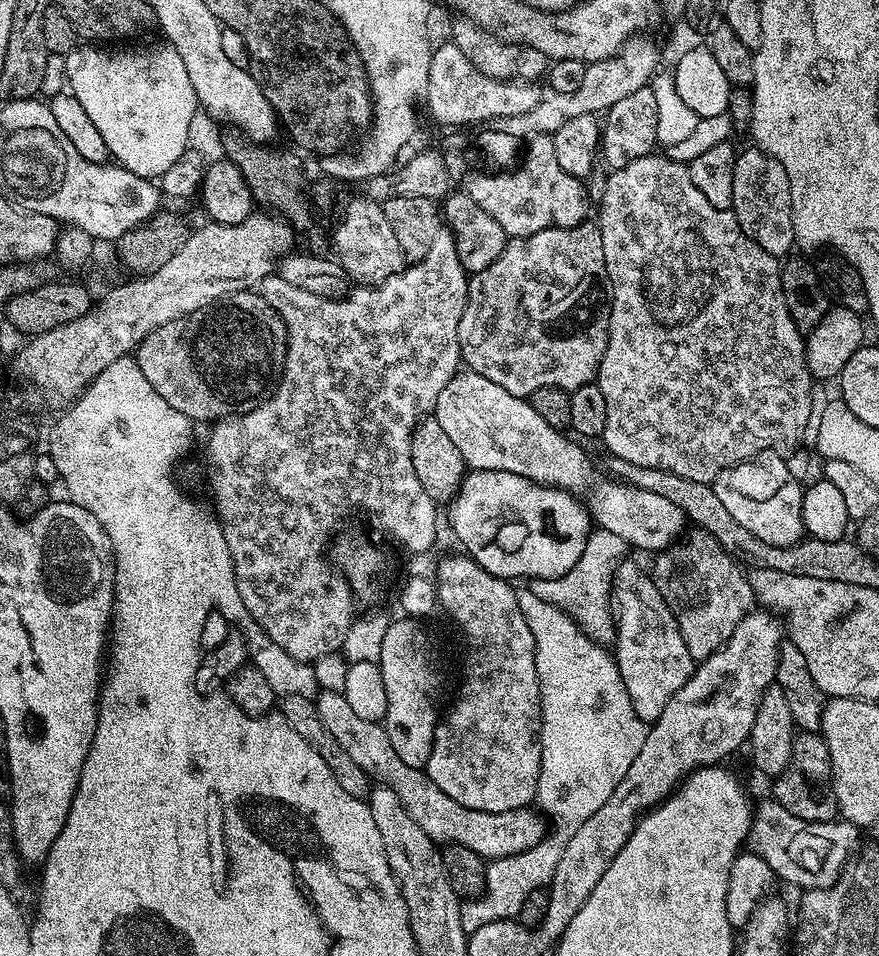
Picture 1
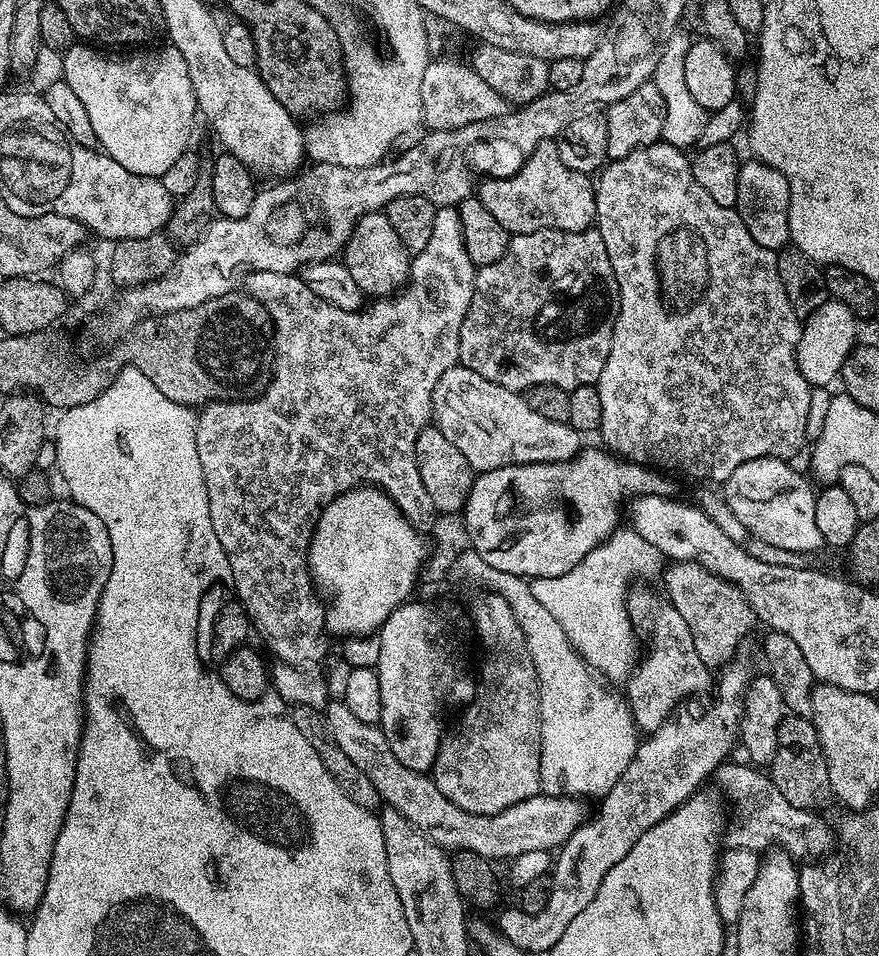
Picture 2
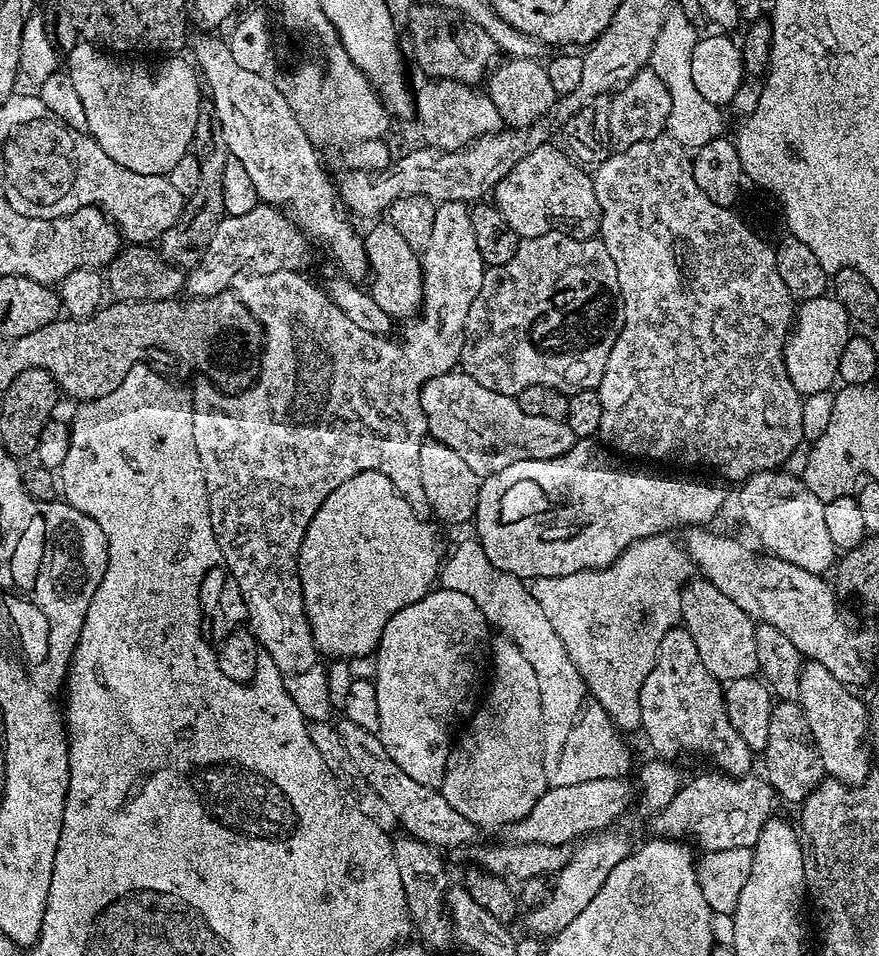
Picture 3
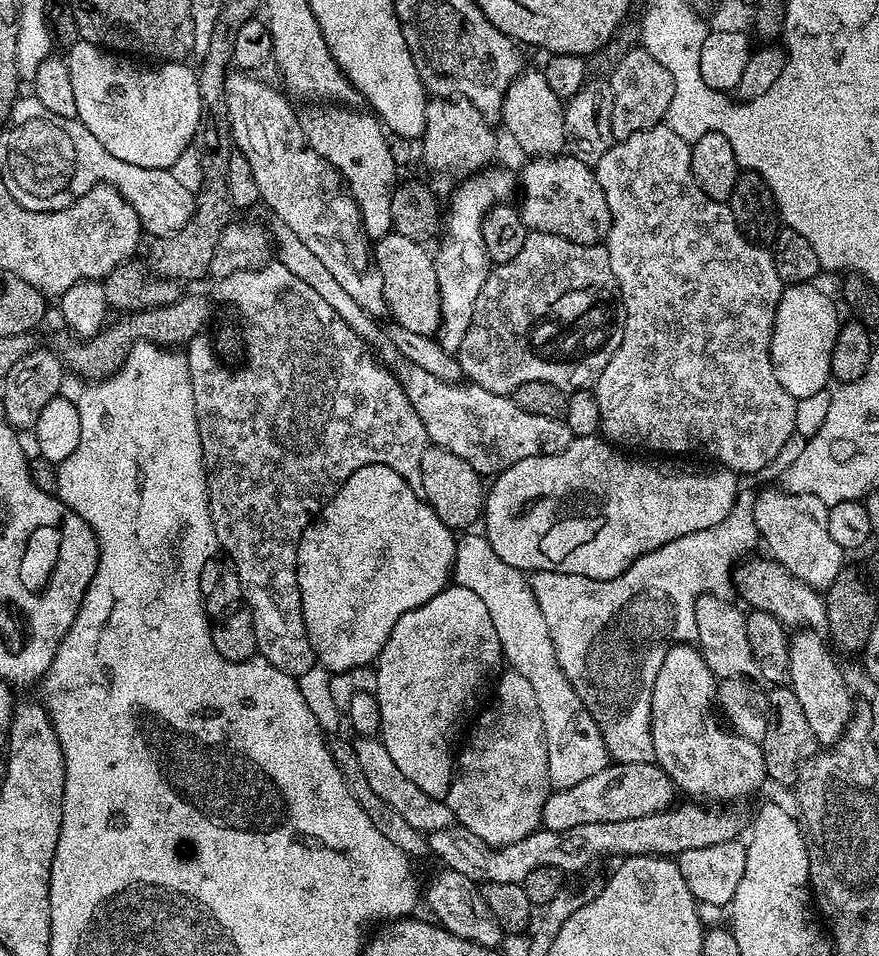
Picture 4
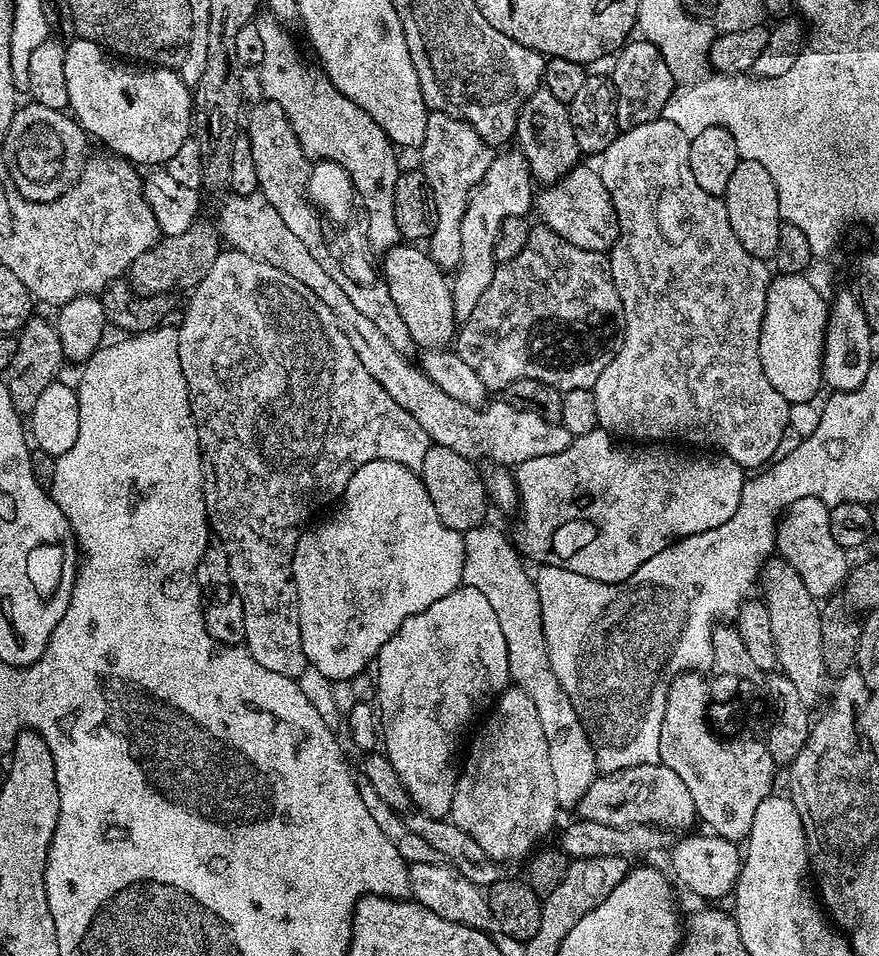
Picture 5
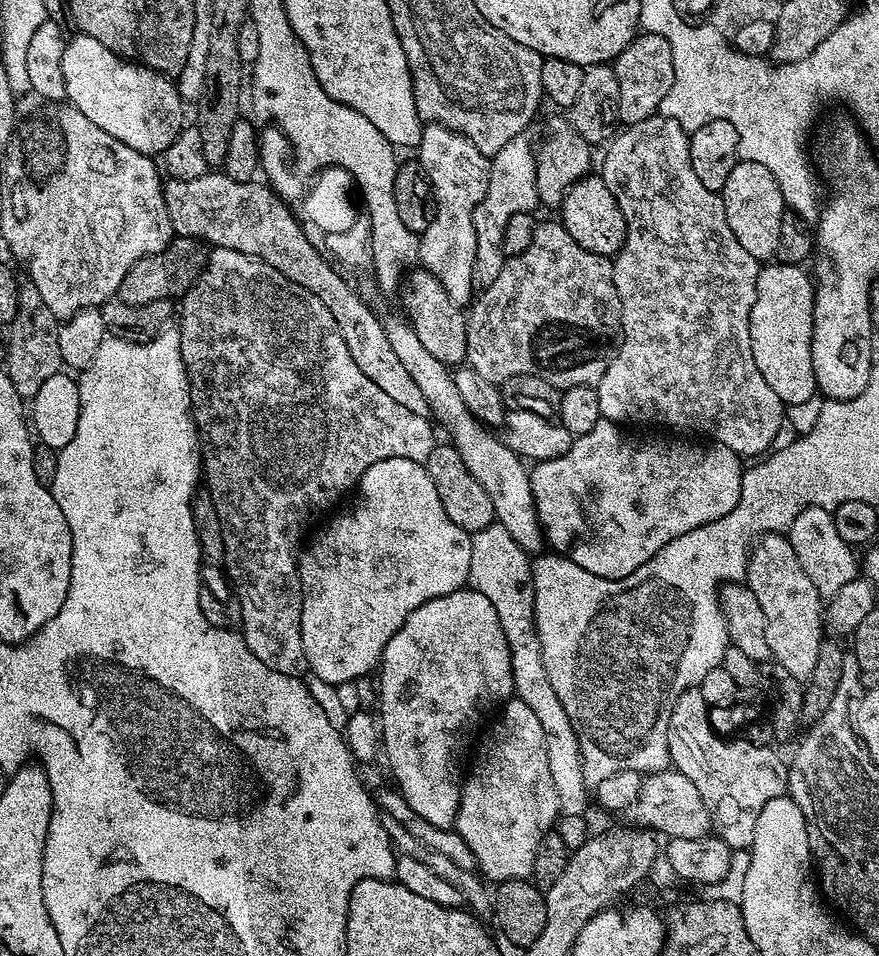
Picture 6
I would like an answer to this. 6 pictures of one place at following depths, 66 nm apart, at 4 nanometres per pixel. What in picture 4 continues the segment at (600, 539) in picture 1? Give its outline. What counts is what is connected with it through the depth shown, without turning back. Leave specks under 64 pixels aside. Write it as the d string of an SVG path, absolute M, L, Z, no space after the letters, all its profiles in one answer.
M750 495L739 497L738 503L733 508L732 513L722 522L718 522L718 526L710 526L710 530L698 530L694 534L686 534L682 538L678 538L674 542L666 542L666 546L662 546L658 550L654 550L650 554L646 554L642 558L638 558L621 576L615 576L613 580L592 580L588 576L579 576L578 574L558 574L557 572L534 572L531 573L530 583L534 590L534 598L538 598L538 606L542 606L542 618L546 618L546 630L550 634L550 638L554 642L554 650L558 658L558 664L562 666L562 670L566 674L566 678L586 707L590 710L590 714L594 718L594 722L600 728L604 741L606 742L606 750L609 757L618 764L646 764L654 757L654 746L652 745L652 682L654 679L654 660L647 654L651 648L656 648L659 644L686 644L695 641L696 638L696 600L699 596L709 594L727 593L727 588L734 580L734 568L732 572L732 563L736 559L747 557L756 548L756 544L761 543L760 531L756 529L756 514L754 511L754 500Z

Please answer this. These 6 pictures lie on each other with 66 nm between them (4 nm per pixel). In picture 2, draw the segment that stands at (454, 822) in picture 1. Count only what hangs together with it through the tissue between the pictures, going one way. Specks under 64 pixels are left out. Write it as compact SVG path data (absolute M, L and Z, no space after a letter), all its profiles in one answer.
M332 702L323 709L323 714L334 742L338 742L340 749L350 757L350 762L354 762L354 766L358 766L358 770L362 770L362 774L374 782L374 790L378 790L381 801L418 826L418 830L422 830L422 834L426 834L426 838L434 841L439 848L453 853L482 854L493 862L511 862L528 851L551 853L559 849L585 823L585 801L568 795L531 796L493 816L470 814L470 810L454 806L454 802L450 802L450 798L438 790L431 775L402 766L402 762L394 758L394 750L390 750L390 742L386 742L384 731L377 725L360 721L350 711L350 706L343 702Z

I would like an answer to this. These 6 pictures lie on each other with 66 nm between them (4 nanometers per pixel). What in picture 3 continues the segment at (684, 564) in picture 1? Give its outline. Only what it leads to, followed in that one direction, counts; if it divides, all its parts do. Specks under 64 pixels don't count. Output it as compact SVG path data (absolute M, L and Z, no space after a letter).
M703 578L689 580L682 592L681 615L683 627L687 628L690 638L694 638L694 646L698 646L702 666L706 666L716 680L727 682L759 673L758 650L754 650L757 621L748 616L738 602L730 602L718 586Z

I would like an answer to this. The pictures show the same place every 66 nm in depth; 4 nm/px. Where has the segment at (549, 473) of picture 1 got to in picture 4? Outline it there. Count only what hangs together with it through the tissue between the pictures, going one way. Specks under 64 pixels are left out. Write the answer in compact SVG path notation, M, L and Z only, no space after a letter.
M276 222L273 225L270 232L274 237L275 259L282 266L286 266L286 270L290 270L294 278L302 278L302 282L306 282L310 290L315 290L321 298L326 298L326 302L330 302L342 322L346 322L350 330L357 332L365 344L373 349L381 347L379 355L383 363L394 365L396 378L404 388L406 398L410 398L414 414L422 418L422 426L435 447L450 450L450 454L458 454L458 458L470 462L470 466L474 466L474 470L481 477L492 478L504 469L514 466L514 462L522 462L522 458L554 456L574 438L563 420L526 414L526 410L522 410L508 396L495 396L490 390L482 390L482 386L471 382L440 381L421 367L412 365L410 361L398 359L394 346L385 341L381 325L364 312L362 306L358 306L358 302L354 302L354 298L346 294L346 290L342 290L334 274L326 270L325 264L304 245L302 238L298 238L294 230L282 223Z

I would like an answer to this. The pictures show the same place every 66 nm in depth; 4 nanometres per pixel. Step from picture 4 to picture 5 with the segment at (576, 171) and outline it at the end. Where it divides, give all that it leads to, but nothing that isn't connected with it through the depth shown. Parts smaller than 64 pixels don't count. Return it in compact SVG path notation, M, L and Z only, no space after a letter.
M574 167L562 180L541 187L534 196L534 212L535 215L540 215L539 223L543 227L554 230L554 234L574 242L574 246L608 254L611 253L620 233L618 214L614 210L614 202L606 186L602 186L599 171L595 167L584 167Z

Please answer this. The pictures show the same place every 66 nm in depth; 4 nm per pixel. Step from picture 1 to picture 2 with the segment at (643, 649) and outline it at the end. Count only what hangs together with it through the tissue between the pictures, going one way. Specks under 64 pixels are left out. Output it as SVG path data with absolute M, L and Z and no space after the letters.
M664 602L660 608L660 621L652 628L652 649L645 660L643 657L637 663L626 681L626 699L637 729L644 734L658 731L685 703L683 700L687 696L696 696L707 688L709 691L713 680L708 665L698 658L698 650L694 650L694 638L690 634L690 626L686 626L686 618L682 618L671 603Z

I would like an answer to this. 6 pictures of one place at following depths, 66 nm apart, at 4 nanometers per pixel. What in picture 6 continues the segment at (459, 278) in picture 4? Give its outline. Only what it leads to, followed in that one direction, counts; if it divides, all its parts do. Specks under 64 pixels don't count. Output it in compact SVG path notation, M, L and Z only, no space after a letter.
M527 135L516 136L496 156L491 157L488 169L488 189L474 212L474 222L482 226L476 237L476 275L481 285L487 286L498 278L505 262L502 248L503 228L514 214L532 212L538 204L536 195L536 153L533 145L528 145Z

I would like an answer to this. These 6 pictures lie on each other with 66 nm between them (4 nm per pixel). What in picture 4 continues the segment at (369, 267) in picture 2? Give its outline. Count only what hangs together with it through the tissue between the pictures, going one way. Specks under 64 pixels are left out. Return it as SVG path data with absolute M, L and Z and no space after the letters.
M393 230L375 241L374 263L378 270L382 270L382 290L388 303L388 316L411 333L435 337L440 330L440 287L433 253L424 248L427 247L421 241L406 238Z

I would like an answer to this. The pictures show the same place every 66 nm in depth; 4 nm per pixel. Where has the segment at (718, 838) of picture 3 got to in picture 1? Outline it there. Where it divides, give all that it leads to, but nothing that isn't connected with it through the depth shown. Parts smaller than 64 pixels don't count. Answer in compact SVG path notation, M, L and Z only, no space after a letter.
M768 798L768 800L762 801L761 804L757 803L755 805L752 813L752 825L748 831L746 844L753 854L764 859L766 866L770 866L773 877L777 881L785 880L786 883L800 888L799 890L807 890L810 888L830 888L839 881L836 880L839 876L841 879L850 857L857 851L856 835L858 835L856 825L849 824L843 818L827 824L810 822L790 814L790 810L782 807L775 798Z

